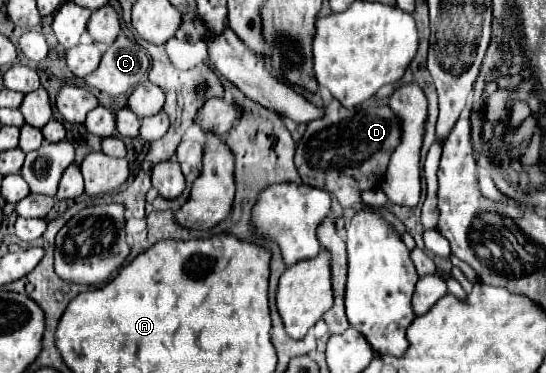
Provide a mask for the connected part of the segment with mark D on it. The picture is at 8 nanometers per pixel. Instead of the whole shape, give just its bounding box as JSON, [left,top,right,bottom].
[294,98,400,208]

